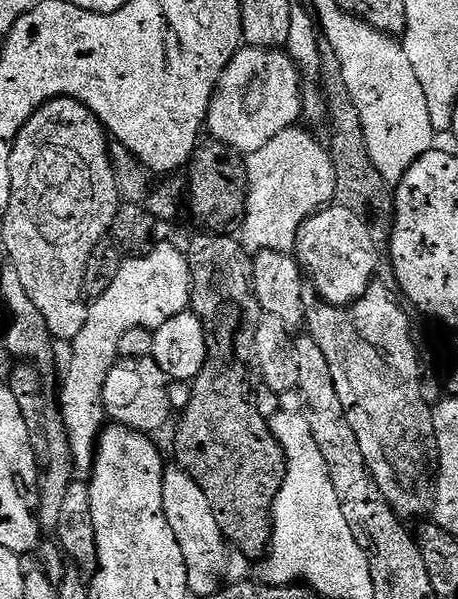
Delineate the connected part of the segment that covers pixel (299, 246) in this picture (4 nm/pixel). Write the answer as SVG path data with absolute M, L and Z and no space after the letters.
M333 205L313 214L300 225L296 234L294 251L303 272L307 275L311 286L316 290L317 296L332 305L343 307L352 304L365 293L376 275L372 269L374 267L374 253L372 253L372 245L368 241L366 231L356 221L356 217L352 217L348 211L342 211L342 208L335 208Z

